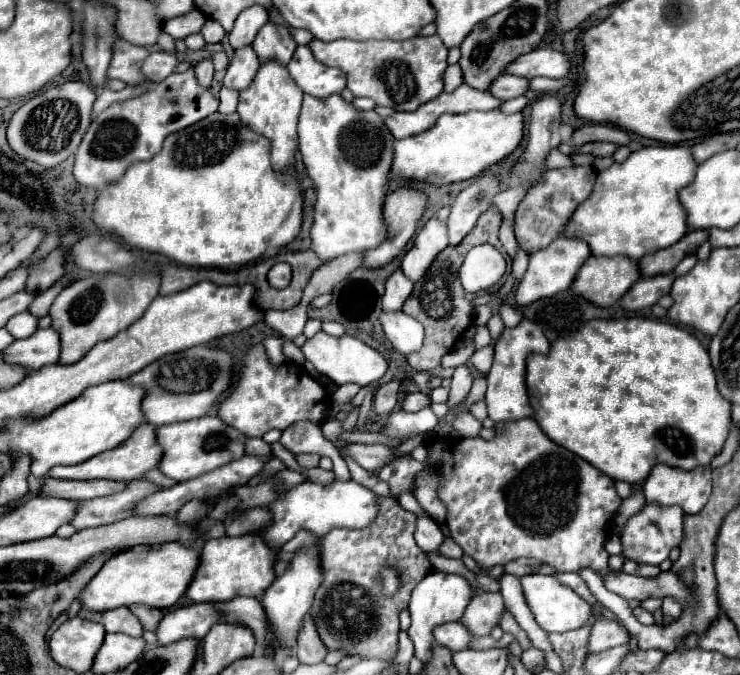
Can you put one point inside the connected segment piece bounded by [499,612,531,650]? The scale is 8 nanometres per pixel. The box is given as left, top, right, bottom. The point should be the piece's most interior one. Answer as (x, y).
(506, 622)

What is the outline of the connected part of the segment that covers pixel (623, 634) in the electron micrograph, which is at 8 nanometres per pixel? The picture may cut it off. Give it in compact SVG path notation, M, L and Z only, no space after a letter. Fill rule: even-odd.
M601 618L595 622L593 630L591 630L591 638L589 638L589 652L601 652L607 650L611 646L621 646L621 644L629 644L631 634L621 628L617 622Z

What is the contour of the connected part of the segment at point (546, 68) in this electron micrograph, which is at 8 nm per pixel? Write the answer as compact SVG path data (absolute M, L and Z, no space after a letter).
M537 48L519 56L515 62L511 62L505 68L505 72L523 78L533 78L533 76L565 78L569 72L569 60L565 58L563 52L551 48Z

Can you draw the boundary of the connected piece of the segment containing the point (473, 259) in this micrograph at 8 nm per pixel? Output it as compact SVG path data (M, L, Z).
M481 244L469 250L459 270L459 276L461 276L463 288L473 294L497 284L505 274L505 268L507 268L507 262L503 254L491 244Z

